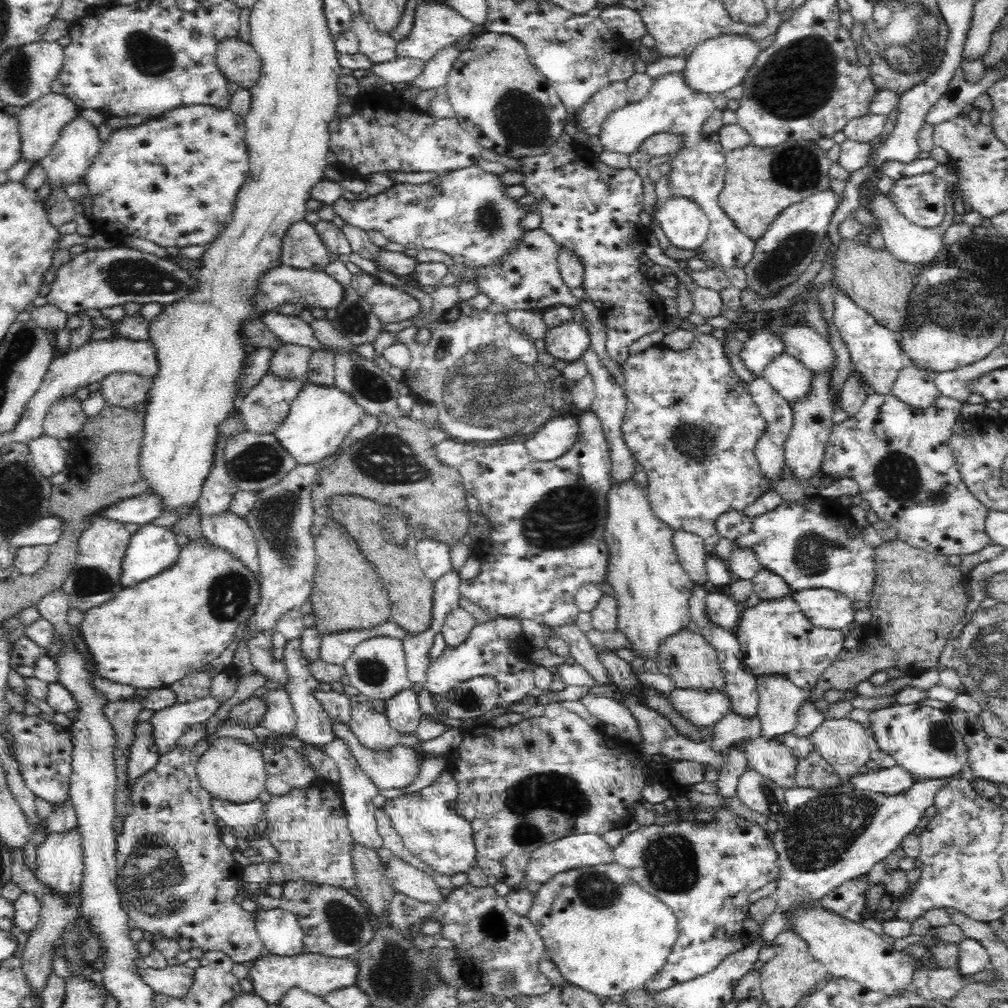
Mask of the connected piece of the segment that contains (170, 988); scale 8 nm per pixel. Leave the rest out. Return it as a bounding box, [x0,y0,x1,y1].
[138,965,195,998]

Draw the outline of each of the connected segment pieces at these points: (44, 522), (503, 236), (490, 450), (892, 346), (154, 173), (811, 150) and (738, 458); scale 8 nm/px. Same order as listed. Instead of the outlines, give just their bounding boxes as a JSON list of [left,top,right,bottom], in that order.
[[10,513,64,549],[331,165,530,270],[436,411,612,627],[832,286,913,394],[83,105,249,248],[718,141,833,240],[622,333,766,553]]

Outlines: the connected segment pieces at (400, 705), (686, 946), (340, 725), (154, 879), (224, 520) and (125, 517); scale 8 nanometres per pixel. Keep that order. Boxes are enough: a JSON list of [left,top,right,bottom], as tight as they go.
[[384,689,422,734],[612,808,779,992],[332,720,421,790],[116,746,265,964],[201,510,261,583],[98,491,163,525]]

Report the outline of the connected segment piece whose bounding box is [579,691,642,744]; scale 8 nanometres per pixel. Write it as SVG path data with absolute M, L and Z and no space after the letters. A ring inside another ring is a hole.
M589 691L579 701L592 716L600 719L603 723L614 724L620 737L625 741L630 741L633 744L642 742L638 720L632 711L619 700L594 695L592 691Z

